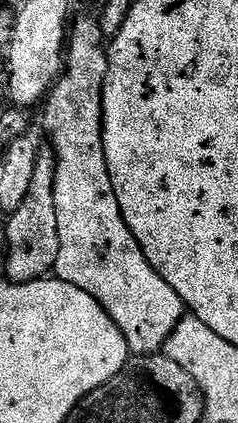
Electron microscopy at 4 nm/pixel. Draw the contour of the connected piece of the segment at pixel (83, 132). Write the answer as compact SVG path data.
M97 16L82 17L76 21L68 33L62 76L55 81L44 102L46 129L54 139L56 221L60 227L60 255L52 273L57 280L72 283L72 287L80 287L80 291L88 291L92 299L101 303L104 311L108 311L108 315L120 327L131 354L149 355L159 352L176 331L184 316L184 306L180 295L176 295L176 291L172 291L172 287L160 279L152 263L148 263L140 243L136 243L136 235L132 235L128 223L124 223L124 215L120 215L120 203L116 203L116 191L112 191L112 179L104 159L102 138L102 92L110 66L108 49L104 44L101 20Z

